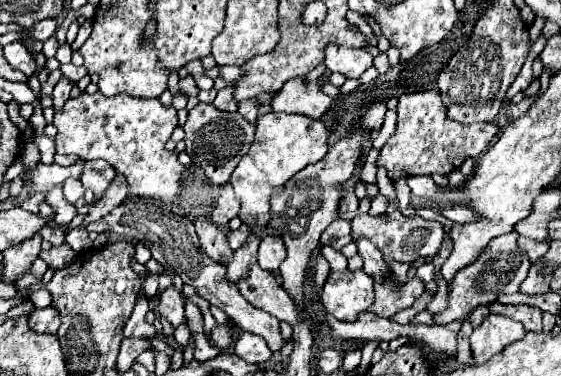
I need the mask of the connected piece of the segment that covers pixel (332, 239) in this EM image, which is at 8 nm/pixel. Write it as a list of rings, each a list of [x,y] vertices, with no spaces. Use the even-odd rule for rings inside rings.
[[[338,218],[338,220],[334,220],[326,230],[324,230],[324,234],[322,234],[322,238],[320,238],[320,244],[322,246],[332,246],[332,248],[336,248],[336,250],[342,250],[346,244],[350,244],[352,242],[352,230],[350,230],[350,220],[342,220],[342,218]]]

